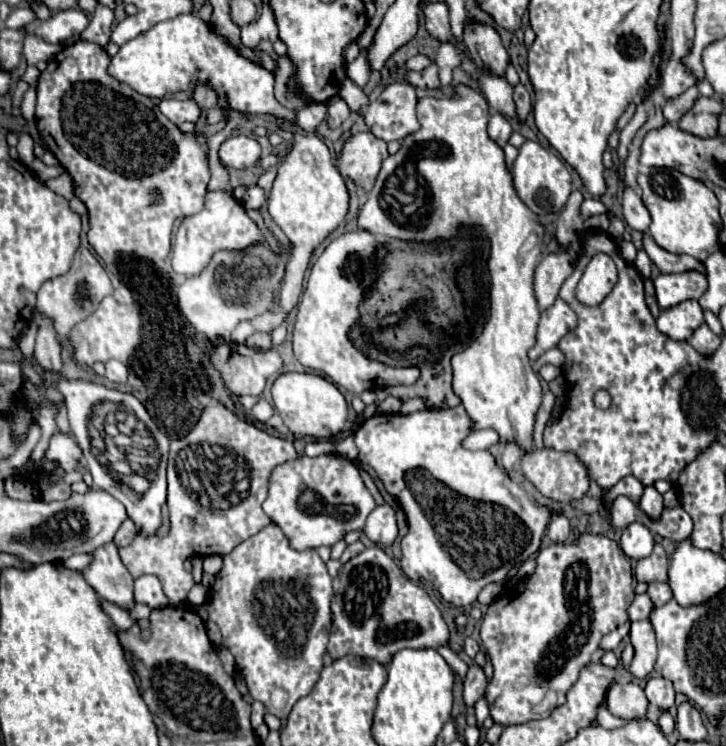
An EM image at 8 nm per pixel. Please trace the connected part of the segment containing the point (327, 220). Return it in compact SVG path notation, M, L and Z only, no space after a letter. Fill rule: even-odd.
M297 135L291 153L279 163L277 179L269 193L269 213L273 221L283 229L283 233L293 243L291 259L285 265L285 277L281 281L281 305L275 311L257 316L251 321L242 321L231 335L231 342L239 344L239 334L246 331L272 332L273 327L281 325L287 313L293 311L297 299L303 291L303 273L309 265L311 251L323 243L345 219L349 209L349 191L345 179L337 171L327 145L319 137Z

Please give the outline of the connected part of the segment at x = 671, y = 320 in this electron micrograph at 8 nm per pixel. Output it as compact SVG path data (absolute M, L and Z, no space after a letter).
M685 301L685 303L679 303L677 307L671 307L669 311L661 311L657 319L657 329L673 341L687 341L699 325L703 325L703 309L697 301Z

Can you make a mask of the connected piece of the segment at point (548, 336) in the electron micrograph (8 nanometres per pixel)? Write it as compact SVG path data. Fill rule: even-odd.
M557 299L549 309L545 309L541 313L539 331L537 331L537 343L529 351L529 359L531 361L539 359L547 349L555 347L561 341L561 337L565 337L575 327L577 327L575 311L563 299Z

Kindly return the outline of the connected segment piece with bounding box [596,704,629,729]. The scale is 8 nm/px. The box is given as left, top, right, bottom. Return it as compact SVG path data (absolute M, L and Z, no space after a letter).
M603 704L597 713L596 721L599 725L603 726L606 729L614 729L626 725L629 721L621 718L616 718L613 716L606 705Z

